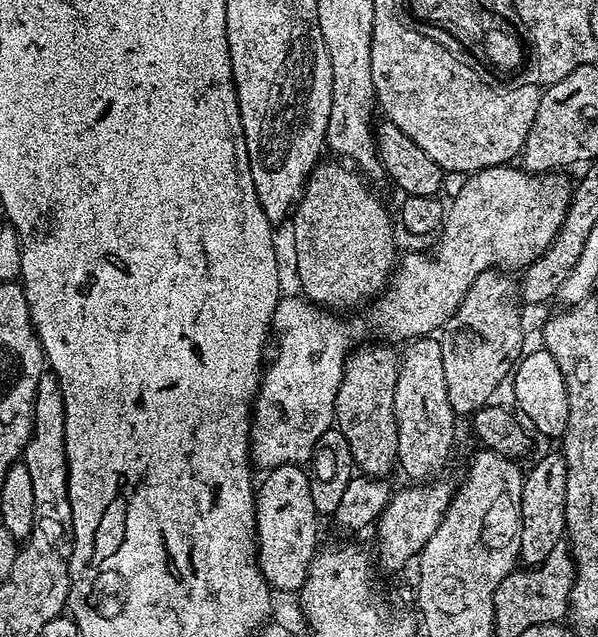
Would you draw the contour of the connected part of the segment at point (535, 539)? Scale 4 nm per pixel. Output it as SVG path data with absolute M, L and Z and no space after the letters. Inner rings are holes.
M559 452L548 453L536 461L536 466L524 474L522 487L522 531L520 561L525 566L544 564L550 551L561 548L566 537L566 463Z

